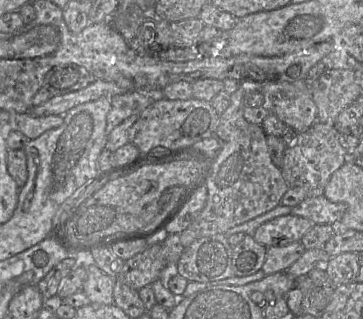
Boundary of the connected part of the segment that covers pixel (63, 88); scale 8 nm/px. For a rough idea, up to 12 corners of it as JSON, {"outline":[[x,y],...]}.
{"outline":[[84,67],[51,68],[42,86],[51,96],[87,87],[96,78]]}

